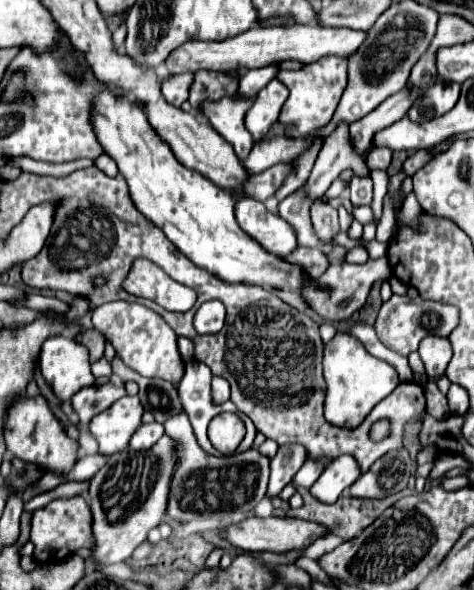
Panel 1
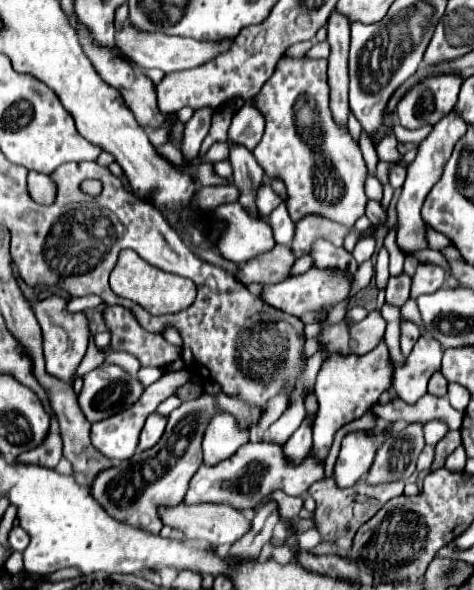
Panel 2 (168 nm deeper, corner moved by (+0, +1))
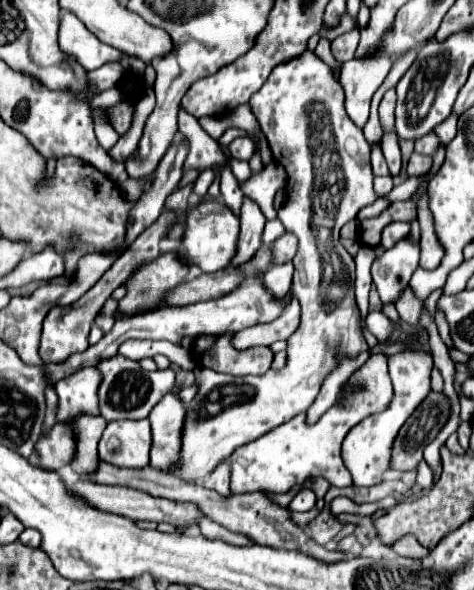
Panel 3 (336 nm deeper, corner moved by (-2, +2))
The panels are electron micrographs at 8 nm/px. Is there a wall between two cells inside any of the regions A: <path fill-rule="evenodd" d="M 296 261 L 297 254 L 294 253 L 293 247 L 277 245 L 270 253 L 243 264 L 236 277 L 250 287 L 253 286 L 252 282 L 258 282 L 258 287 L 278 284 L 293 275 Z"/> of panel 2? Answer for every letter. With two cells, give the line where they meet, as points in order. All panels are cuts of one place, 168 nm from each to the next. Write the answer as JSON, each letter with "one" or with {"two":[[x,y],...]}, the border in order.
{"A":"one"}

